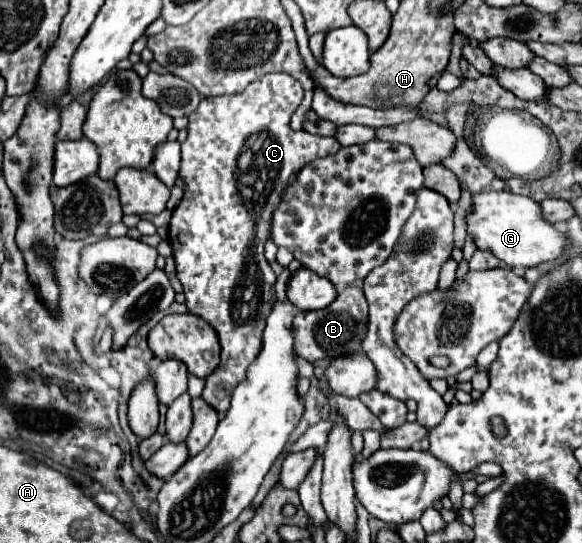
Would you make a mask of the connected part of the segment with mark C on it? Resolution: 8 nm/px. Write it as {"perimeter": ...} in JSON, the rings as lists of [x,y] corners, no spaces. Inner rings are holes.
{"perimeter":[[[271,73],[247,85],[245,91],[237,95],[219,95],[201,99],[197,111],[189,115],[189,137],[181,145],[181,167],[179,177],[185,183],[183,199],[173,211],[169,223],[169,243],[173,247],[173,257],[177,263],[177,277],[183,285],[185,305],[189,313],[205,319],[219,335],[221,343],[221,363],[205,379],[203,399],[225,415],[233,387],[245,377],[249,363],[257,357],[261,347],[261,331],[265,329],[265,319],[269,307],[275,299],[275,273],[265,259],[265,243],[271,239],[271,217],[279,207],[283,193],[293,185],[297,173],[317,157],[329,157],[339,151],[339,141],[335,137],[319,137],[305,131],[291,131],[291,113],[303,99],[303,87],[297,79],[287,73]]]}

